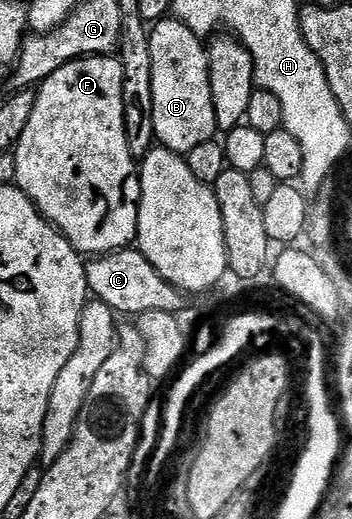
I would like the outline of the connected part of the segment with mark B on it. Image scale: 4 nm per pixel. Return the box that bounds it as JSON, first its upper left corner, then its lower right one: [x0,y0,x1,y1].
[148,17,218,156]

